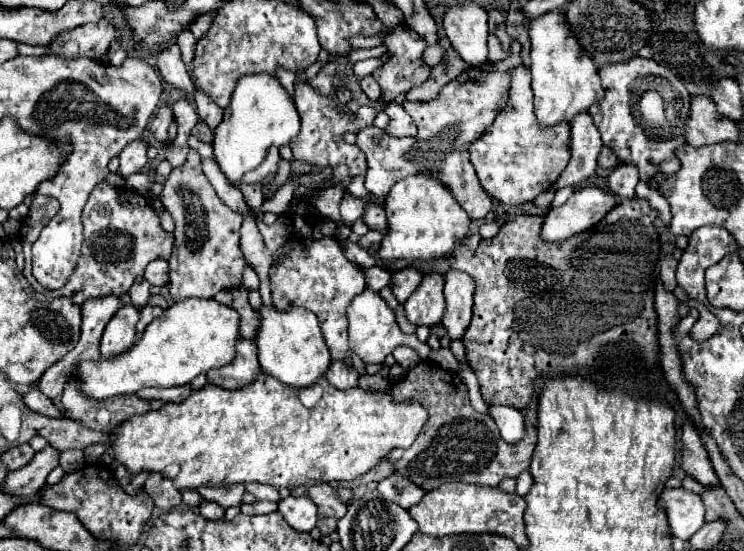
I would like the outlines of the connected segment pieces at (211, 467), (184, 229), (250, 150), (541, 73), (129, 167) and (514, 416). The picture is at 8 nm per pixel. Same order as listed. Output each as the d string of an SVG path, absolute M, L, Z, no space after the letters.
M259 374L253 382L235 390L223 390L221 386L205 384L183 402L169 402L159 410L151 410L131 418L129 422L123 422L123 426L115 430L119 438L111 444L111 452L131 474L141 470L163 472L169 464L177 464L179 474L173 478L177 490L247 482L261 482L275 488L295 488L313 486L315 482L355 480L367 474L393 448L411 446L427 418L429 414L419 400L395 402L389 392L373 392L359 386L351 390L339 390L325 378L319 378L317 384L299 392L291 386L275 382L275 378L267 378L267 374Z
M189 150L185 164L171 170L163 184L161 202L175 220L175 246L169 258L169 292L175 302L183 298L213 298L219 290L241 286L241 272L247 266L239 250L239 228L243 216L231 210L207 182L197 150Z
M247 74L239 78L229 106L223 110L223 122L215 130L213 150L229 182L259 184L277 172L279 146L289 144L299 134L299 114L287 90L273 74Z
M553 8L539 18L529 20L531 38L531 74L533 74L533 94L535 94L535 114L541 126L553 126L563 120L571 120L575 114L589 110L599 98L603 98L599 70L589 56L585 56L579 40L575 38L567 18L565 8Z
M139 138L131 144L127 144L121 154L119 154L121 166L119 166L119 174L121 176L129 176L135 172L141 172L143 166L147 164L147 140Z
M491 406L491 418L495 420L497 428L505 442L519 442L523 436L523 414L513 406Z

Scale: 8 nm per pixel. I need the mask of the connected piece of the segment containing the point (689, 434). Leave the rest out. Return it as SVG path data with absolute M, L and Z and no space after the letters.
M691 422L683 426L683 460L681 460L683 470L693 476L699 484L705 488L719 488L719 478L715 476L715 470L711 466L709 454L705 446L701 444L699 432Z

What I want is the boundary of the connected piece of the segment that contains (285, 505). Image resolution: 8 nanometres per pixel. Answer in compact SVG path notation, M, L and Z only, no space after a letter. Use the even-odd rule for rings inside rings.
M283 498L279 500L279 512L297 532L311 532L315 528L317 506L309 498Z

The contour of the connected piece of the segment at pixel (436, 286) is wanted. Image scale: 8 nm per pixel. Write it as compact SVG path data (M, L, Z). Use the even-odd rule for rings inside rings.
M429 272L423 276L419 288L405 302L405 312L411 324L415 326L433 326L439 324L445 312L443 300L443 274Z

